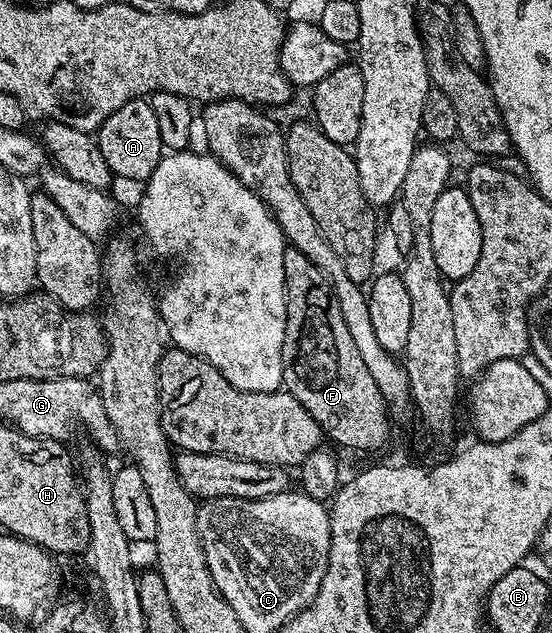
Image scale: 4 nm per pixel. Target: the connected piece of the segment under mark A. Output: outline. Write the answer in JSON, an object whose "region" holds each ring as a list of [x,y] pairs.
{"region":[[[141,98],[126,102],[126,106],[118,106],[94,136],[96,145],[102,150],[113,177],[124,180],[140,180],[146,182],[150,174],[158,166],[160,157],[165,151],[162,134],[158,134],[158,122],[151,103]]]}

